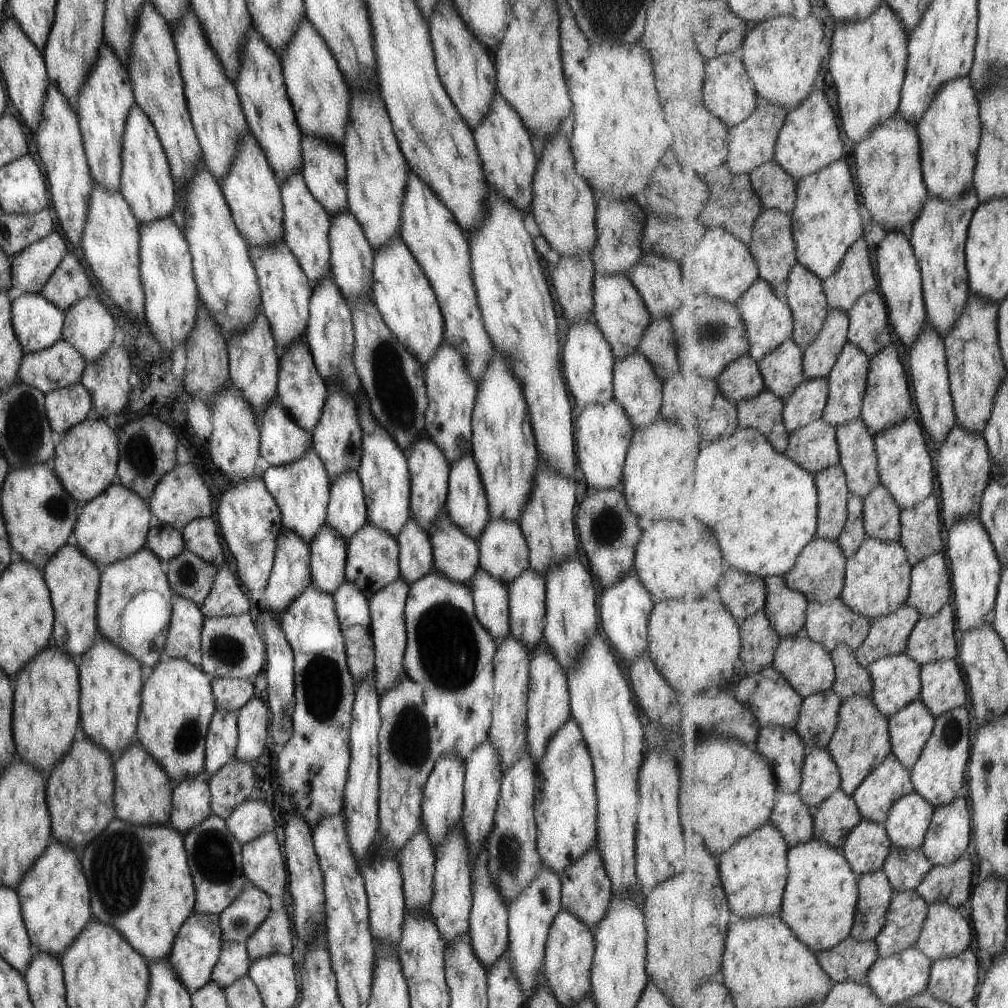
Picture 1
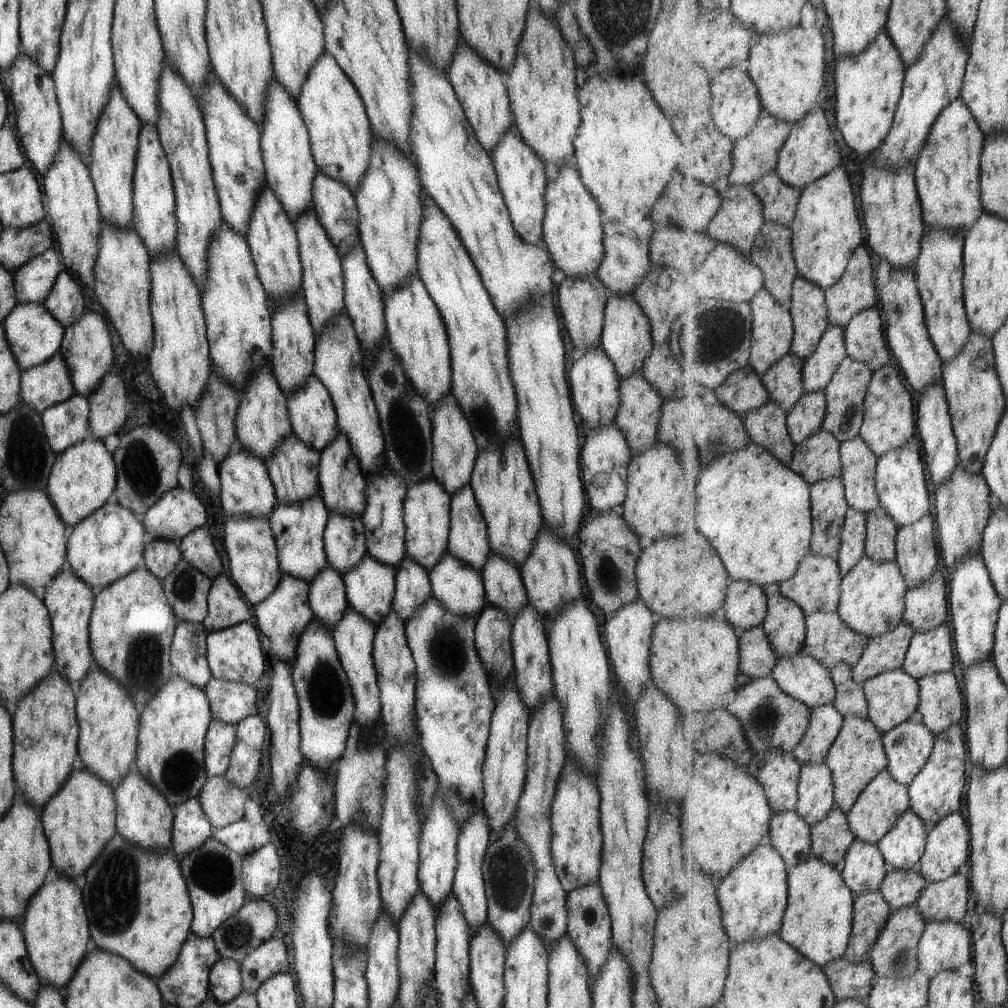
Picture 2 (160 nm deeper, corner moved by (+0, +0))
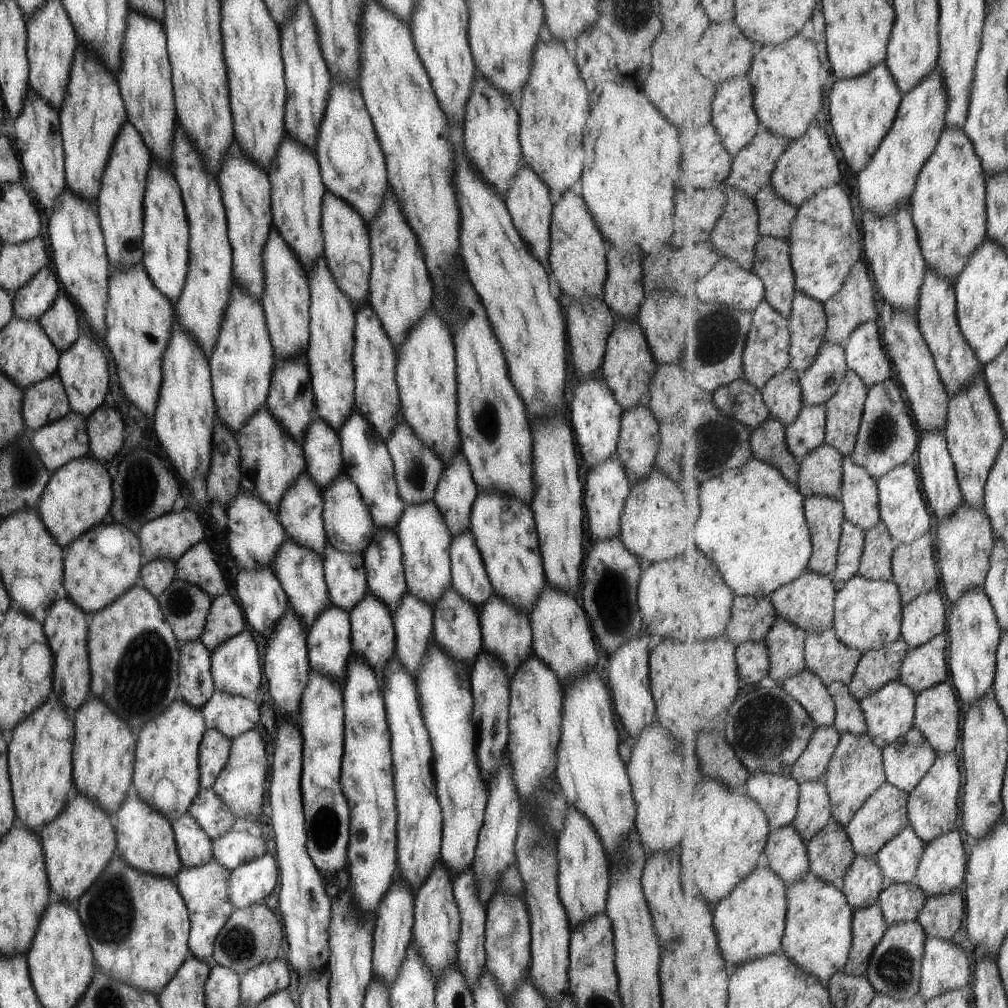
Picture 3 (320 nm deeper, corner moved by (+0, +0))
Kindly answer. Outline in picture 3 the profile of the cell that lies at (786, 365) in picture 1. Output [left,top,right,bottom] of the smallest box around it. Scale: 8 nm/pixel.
[762,366,805,427]

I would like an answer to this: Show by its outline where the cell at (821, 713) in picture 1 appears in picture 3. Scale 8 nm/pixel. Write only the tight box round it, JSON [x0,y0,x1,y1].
[791,727,842,784]

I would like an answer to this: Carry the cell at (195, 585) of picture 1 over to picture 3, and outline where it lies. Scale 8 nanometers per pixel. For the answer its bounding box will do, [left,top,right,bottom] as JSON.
[156,578,211,643]

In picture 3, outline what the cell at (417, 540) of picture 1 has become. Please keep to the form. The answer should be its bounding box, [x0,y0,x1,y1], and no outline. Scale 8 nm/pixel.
[392,590,432,674]

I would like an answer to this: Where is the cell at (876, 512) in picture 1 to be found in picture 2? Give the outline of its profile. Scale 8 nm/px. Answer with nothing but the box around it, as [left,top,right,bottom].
[866,505,899,562]

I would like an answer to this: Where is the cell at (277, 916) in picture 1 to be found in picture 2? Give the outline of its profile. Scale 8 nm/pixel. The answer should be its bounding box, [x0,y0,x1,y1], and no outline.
[240,938,287,995]

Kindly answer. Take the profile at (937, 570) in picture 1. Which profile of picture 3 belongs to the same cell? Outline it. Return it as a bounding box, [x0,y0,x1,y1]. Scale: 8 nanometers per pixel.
[902,594,948,649]

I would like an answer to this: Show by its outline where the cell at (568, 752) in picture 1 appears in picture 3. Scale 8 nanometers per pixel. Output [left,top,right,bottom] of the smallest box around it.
[555,806,609,930]

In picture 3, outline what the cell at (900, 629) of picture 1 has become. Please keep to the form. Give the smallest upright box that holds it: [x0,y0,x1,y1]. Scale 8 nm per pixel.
[850,638,910,702]

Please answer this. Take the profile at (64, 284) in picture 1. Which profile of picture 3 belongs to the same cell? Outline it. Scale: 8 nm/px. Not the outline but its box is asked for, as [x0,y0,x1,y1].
[38,292,79,352]

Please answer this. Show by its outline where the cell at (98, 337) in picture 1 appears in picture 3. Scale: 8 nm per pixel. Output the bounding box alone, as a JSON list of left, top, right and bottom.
[56,336,109,418]

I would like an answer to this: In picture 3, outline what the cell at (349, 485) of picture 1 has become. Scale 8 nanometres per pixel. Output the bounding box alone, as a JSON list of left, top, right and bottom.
[322,542,367,612]

